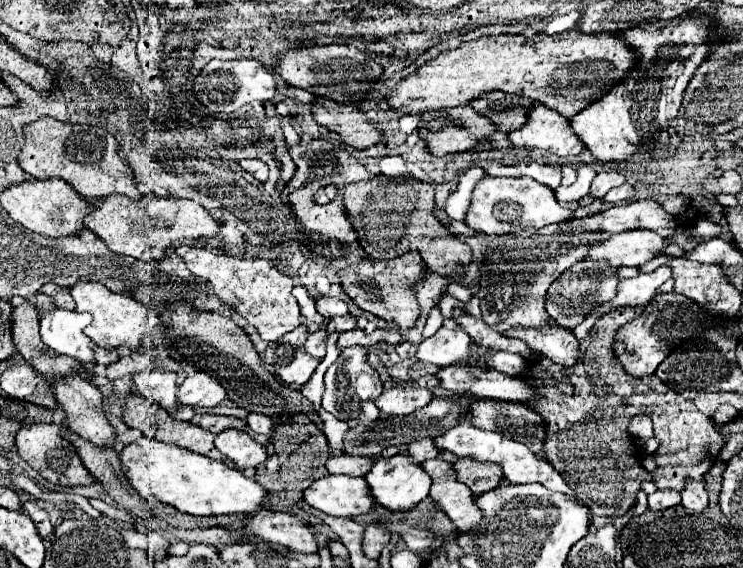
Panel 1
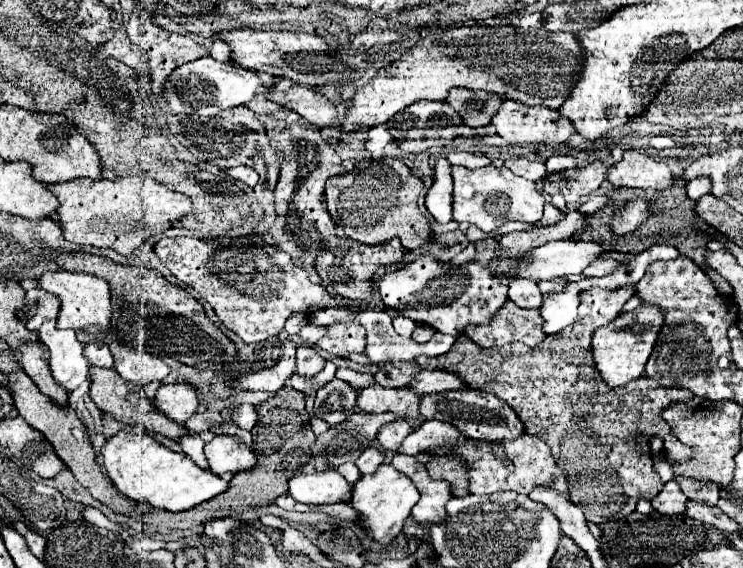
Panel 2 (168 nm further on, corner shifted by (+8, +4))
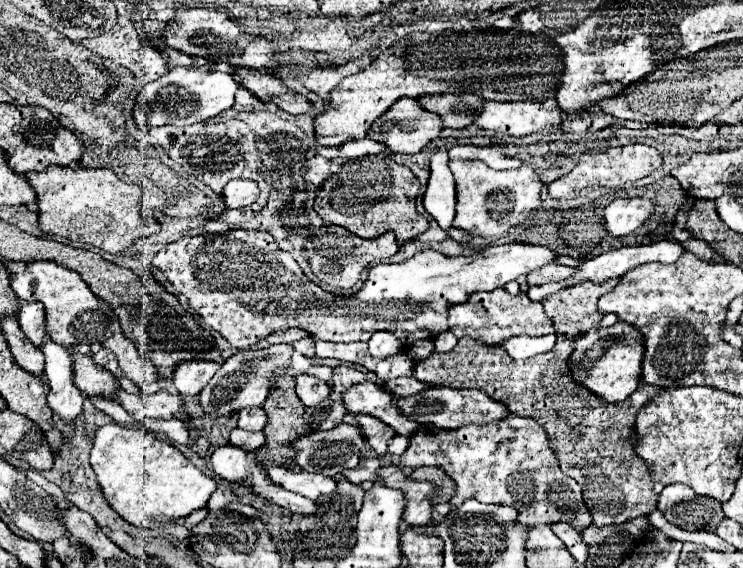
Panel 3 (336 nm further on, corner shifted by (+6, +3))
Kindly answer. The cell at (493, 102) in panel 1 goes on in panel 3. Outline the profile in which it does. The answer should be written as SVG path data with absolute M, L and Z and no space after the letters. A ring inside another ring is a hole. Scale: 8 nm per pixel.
M462 92L462 94L444 94L444 96L422 96L420 104L426 110L442 116L444 126L466 128L476 120L476 116L480 116L484 100L476 94Z

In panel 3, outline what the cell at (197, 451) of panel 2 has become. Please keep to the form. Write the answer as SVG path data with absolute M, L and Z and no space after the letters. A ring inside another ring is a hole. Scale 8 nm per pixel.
M120 390L116 400L136 420L146 420L146 418L170 420L170 418L174 418L176 412L186 412L182 398L178 394L170 394L166 390L160 390L156 394L130 394L130 392Z

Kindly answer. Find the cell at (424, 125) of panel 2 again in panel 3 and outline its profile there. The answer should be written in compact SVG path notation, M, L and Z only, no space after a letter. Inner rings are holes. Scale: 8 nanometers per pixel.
M404 98L404 100L396 102L396 108L390 108L388 112L384 112L384 116L380 116L380 120L376 120L376 124L372 124L368 138L384 142L392 152L418 154L426 144L430 144L434 138L438 138L442 130L444 130L444 124L438 114L432 114L432 112L420 108L418 100Z

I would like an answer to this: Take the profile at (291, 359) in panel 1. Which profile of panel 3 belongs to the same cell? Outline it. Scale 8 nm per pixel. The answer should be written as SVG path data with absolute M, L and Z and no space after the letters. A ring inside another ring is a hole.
M274 344L230 356L212 376L208 386L200 392L200 404L204 412L230 414L246 406L262 406L272 388L272 382L290 366L292 352L294 348L290 344Z

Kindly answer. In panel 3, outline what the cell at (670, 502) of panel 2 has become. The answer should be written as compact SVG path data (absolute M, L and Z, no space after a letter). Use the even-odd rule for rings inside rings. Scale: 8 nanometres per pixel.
M670 484L660 492L658 510L684 530L712 530L722 518L722 504L708 496L696 496L686 484Z

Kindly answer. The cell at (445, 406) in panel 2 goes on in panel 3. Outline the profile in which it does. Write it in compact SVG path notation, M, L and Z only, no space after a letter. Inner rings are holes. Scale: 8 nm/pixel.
M432 386L426 392L402 398L400 408L410 420L416 420L420 424L432 424L444 430L456 430L468 424L478 424L478 426L498 424L510 416L508 408L502 402L492 400L482 390L452 390L452 388L440 388L440 386Z

